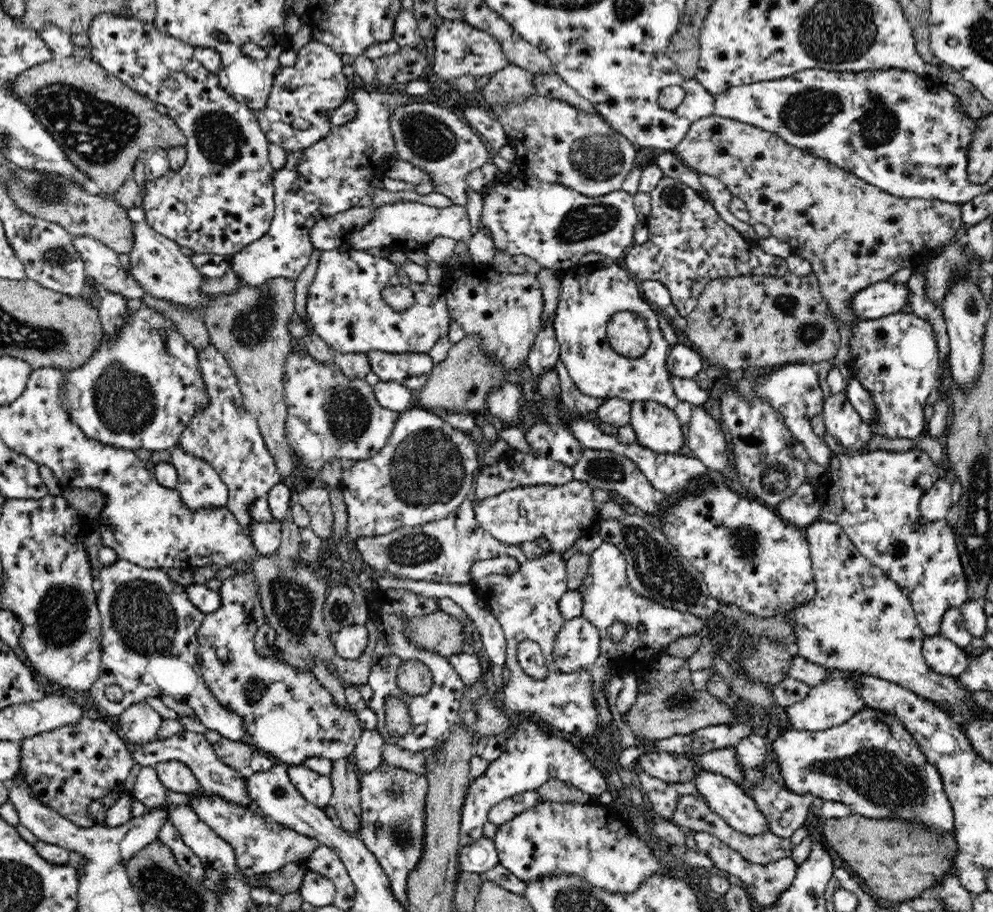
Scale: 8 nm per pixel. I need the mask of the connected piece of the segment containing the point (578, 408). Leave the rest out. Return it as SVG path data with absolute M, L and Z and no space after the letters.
M558 361L554 369L559 374L559 400L564 404L564 410L577 412L580 417L584 417L588 412L597 411L599 406L605 401L605 399L601 399L600 397L588 396L580 392L580 389L576 388L567 368L562 362Z

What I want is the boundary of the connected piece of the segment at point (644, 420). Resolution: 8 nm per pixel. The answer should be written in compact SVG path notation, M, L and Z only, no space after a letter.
M652 400L631 403L629 422L636 433L636 443L660 454L683 454L687 441L671 408Z

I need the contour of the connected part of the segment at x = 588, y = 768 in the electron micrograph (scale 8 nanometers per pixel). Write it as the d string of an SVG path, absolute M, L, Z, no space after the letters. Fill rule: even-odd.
M523 714L523 719L524 722L519 724L517 721L507 733L504 754L490 762L486 772L472 780L468 787L459 828L462 847L483 837L484 824L489 821L488 812L493 806L515 794L536 791L550 779L562 780L594 796L600 796L608 790L606 775L595 768L581 750L560 736L542 731L529 715Z

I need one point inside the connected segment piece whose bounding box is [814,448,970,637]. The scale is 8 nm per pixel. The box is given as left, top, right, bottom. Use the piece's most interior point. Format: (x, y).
(874, 497)

